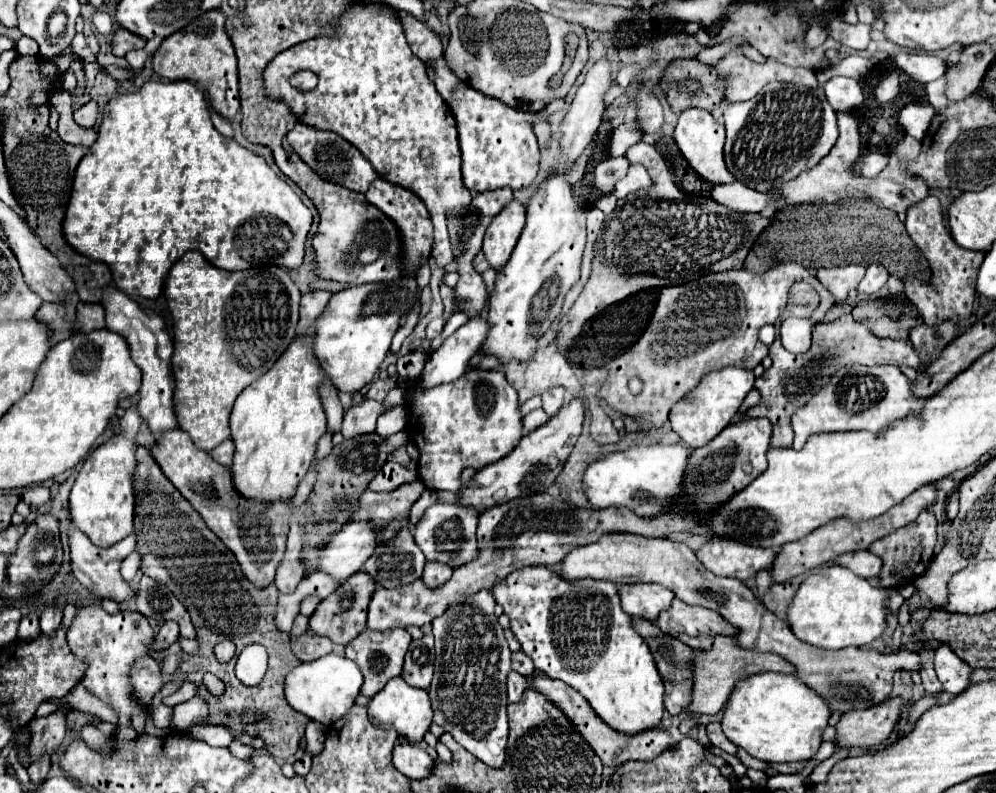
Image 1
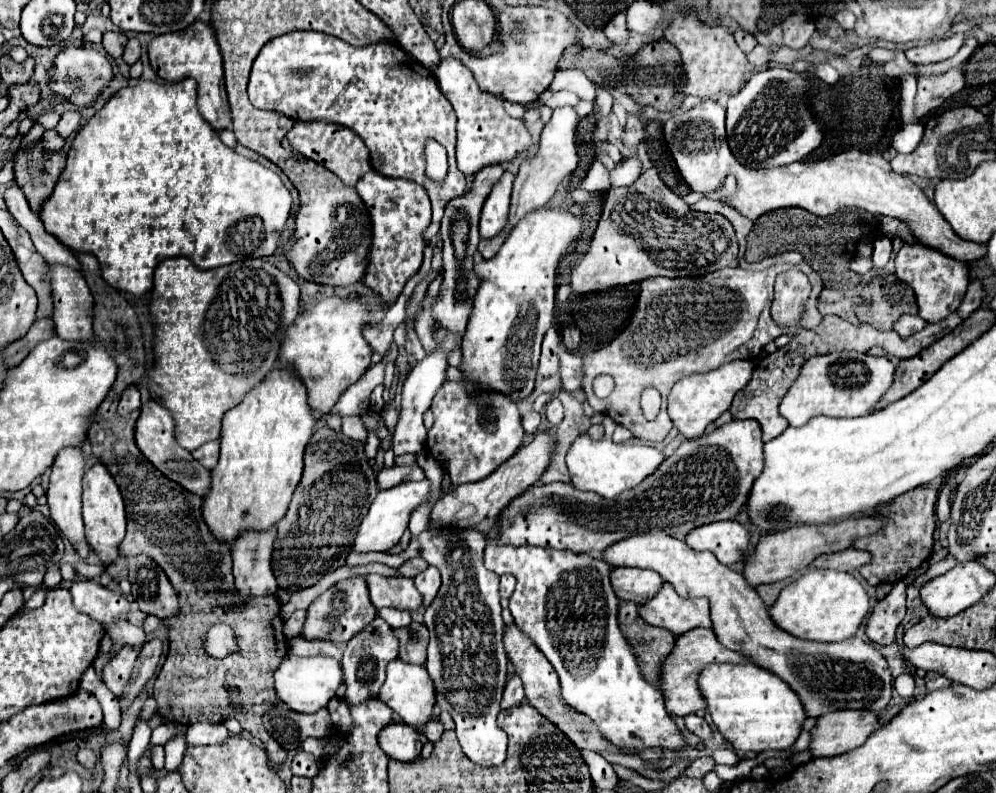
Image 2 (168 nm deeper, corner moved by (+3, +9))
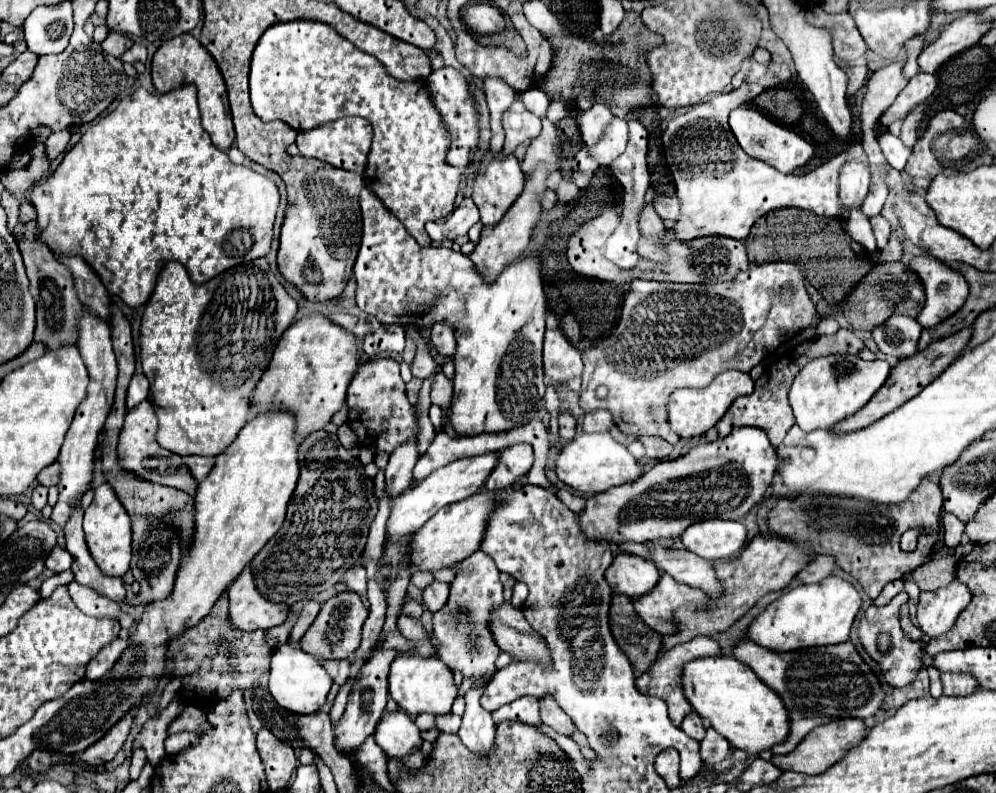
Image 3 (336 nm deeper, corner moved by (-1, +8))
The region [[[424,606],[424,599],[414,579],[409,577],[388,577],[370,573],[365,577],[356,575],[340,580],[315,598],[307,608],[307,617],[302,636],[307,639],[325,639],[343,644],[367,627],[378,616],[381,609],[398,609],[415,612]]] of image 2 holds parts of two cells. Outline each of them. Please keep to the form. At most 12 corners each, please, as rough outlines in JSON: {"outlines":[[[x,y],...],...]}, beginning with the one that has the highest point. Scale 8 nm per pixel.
{"outlines":[[[365,575],[374,609],[415,612],[424,599],[414,579]],[[365,577],[307,608],[302,636],[343,644],[378,616]]]}

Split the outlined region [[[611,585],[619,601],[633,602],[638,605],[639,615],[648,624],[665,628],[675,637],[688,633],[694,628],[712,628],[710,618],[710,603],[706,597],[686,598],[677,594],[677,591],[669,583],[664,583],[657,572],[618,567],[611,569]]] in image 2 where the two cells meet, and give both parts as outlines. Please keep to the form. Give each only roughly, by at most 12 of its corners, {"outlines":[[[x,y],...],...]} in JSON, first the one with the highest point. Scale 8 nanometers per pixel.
{"outlines":[[[611,569],[619,601],[638,607],[664,585],[657,572]],[[669,583],[638,610],[675,637],[712,628],[709,600]]]}

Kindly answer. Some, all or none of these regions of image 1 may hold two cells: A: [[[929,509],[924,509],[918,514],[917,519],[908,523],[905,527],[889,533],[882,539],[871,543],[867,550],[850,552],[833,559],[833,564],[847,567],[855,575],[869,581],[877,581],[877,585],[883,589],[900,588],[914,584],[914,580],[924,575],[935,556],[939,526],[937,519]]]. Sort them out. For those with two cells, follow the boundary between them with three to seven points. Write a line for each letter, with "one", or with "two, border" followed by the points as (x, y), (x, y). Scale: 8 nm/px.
A: two, border (866, 550), (869, 550), (881, 560), (881, 569), (876, 575), (876, 579)

